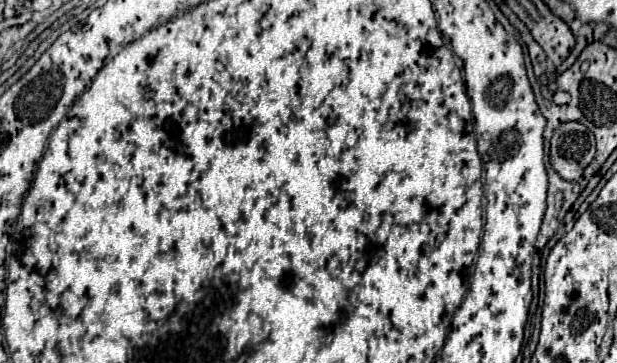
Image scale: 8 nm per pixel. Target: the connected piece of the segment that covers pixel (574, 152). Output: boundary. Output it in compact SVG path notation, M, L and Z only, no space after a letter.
M579 122L561 124L551 138L551 166L563 178L577 182L595 156L595 136Z

